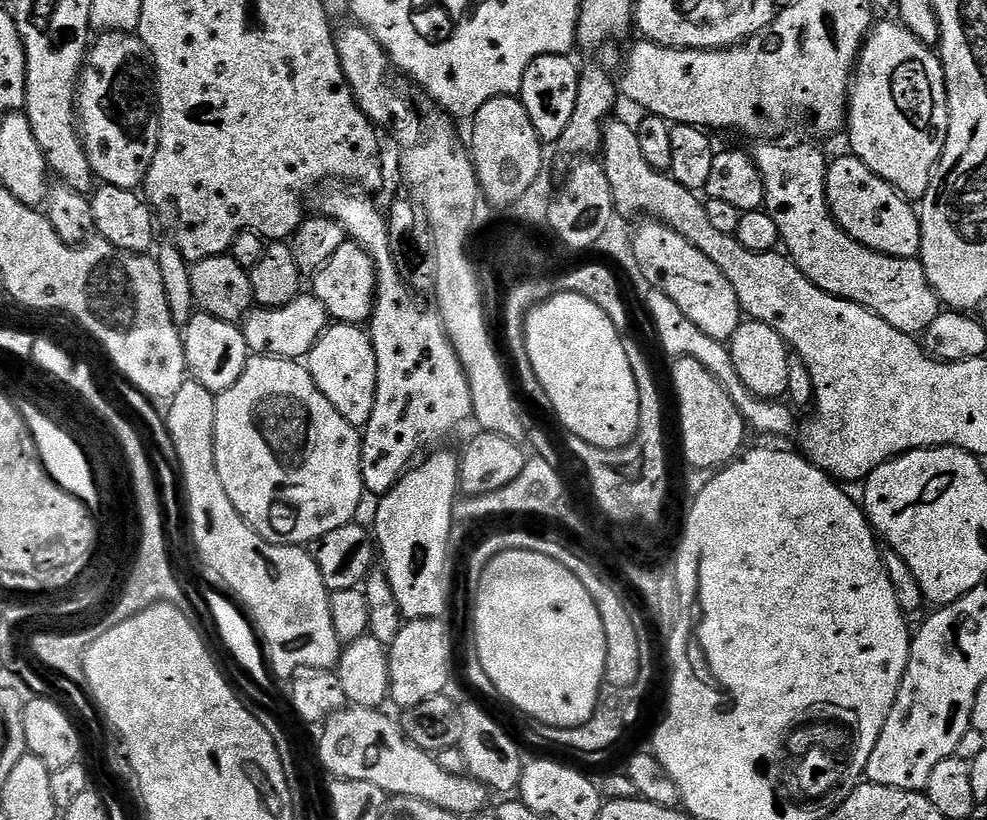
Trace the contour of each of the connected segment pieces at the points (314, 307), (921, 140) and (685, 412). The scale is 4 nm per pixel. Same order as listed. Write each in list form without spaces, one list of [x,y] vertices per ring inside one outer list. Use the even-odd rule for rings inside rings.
[[[311,294],[295,296],[286,306],[277,308],[253,307],[244,317],[242,327],[246,346],[252,356],[277,356],[283,360],[303,361],[318,342],[318,338],[330,326],[326,306]]]
[[[892,18],[875,25],[860,49],[854,79],[848,93],[846,133],[851,155],[857,156],[878,178],[892,185],[905,198],[923,198],[932,181],[932,173],[946,142],[948,133],[948,91],[940,57],[923,44],[910,30]]]
[[[681,356],[672,368],[672,384],[676,387],[676,400],[680,403],[680,440],[684,443],[684,456],[692,468],[719,470],[741,455],[746,425],[738,406],[726,394],[726,390],[698,362],[689,356]]]

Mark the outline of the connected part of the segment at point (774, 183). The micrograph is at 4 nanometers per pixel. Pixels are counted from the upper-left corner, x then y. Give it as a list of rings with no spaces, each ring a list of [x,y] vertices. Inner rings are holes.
[[[760,144],[754,151],[754,159],[764,183],[764,208],[770,218],[774,218],[774,226],[778,226],[783,251],[798,266],[801,274],[826,294],[869,308],[871,312],[890,322],[894,330],[902,330],[908,336],[923,334],[942,310],[936,291],[926,278],[926,270],[919,259],[894,258],[875,252],[843,232],[828,209],[828,199],[824,193],[829,157],[824,157],[818,149],[811,148],[808,144],[796,144],[793,148],[787,148],[784,144]]]

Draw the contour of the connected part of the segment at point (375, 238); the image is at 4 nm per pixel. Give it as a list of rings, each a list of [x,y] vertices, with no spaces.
[[[344,190],[348,192],[332,192],[324,201],[321,202],[319,211],[325,216],[329,216],[332,220],[339,222],[345,230],[347,239],[351,243],[362,246],[362,250],[367,256],[372,257],[372,266],[376,269],[376,279],[374,281],[374,299],[372,301],[372,315],[370,323],[367,325],[366,331],[372,337],[372,345],[374,346],[374,354],[378,362],[378,386],[374,394],[374,414],[370,414],[370,422],[362,430],[362,439],[360,441],[360,469],[362,470],[362,482],[364,483],[364,491],[369,497],[379,498],[388,493],[404,477],[405,472],[409,471],[417,463],[418,458],[425,454],[431,453],[433,450],[439,449],[460,427],[463,426],[467,420],[473,419],[472,414],[472,399],[470,398],[470,382],[464,373],[462,362],[458,358],[452,343],[450,342],[446,330],[444,329],[444,322],[440,318],[439,311],[433,310],[431,307],[423,308],[419,304],[417,293],[413,292],[407,284],[404,283],[402,277],[398,274],[398,266],[394,266],[394,258],[390,250],[390,230],[388,229],[387,215],[375,204],[372,200],[367,200],[367,195],[357,194],[352,190]]]

